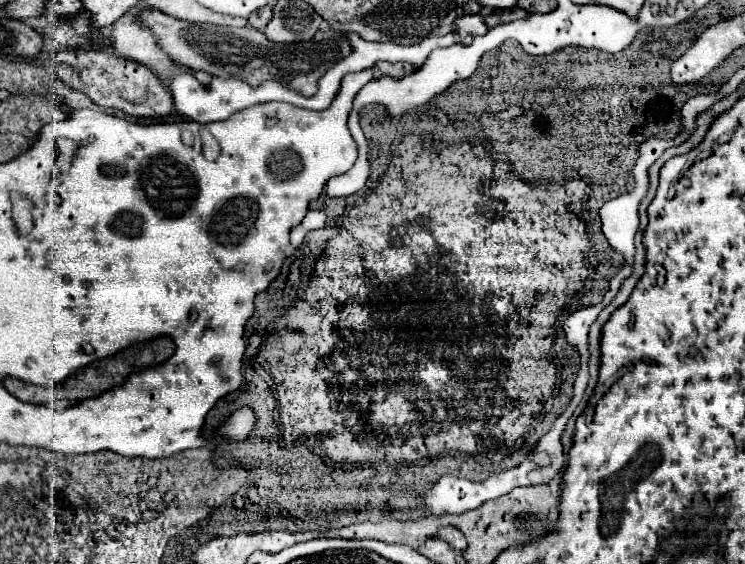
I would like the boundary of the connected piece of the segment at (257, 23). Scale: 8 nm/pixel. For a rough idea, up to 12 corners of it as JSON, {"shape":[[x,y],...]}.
{"shape":[[264,7],[248,17],[248,25],[262,29],[272,19],[272,7]]}

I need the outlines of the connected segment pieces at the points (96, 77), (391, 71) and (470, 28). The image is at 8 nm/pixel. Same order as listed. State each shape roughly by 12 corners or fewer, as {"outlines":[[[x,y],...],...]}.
{"outlines":[[[60,51],[52,71],[94,103],[162,117],[174,99],[150,69],[108,51]],[[378,63],[382,75],[402,75],[414,71],[410,63]],[[464,15],[456,19],[456,35],[462,45],[488,27],[482,15]]]}

